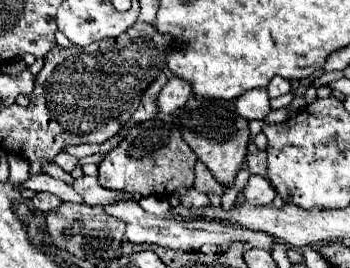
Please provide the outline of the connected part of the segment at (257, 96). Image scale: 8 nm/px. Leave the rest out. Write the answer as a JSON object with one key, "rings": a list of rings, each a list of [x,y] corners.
{"rings":[[[251,89],[237,97],[237,113],[245,119],[265,119],[271,111],[267,89]]]}

